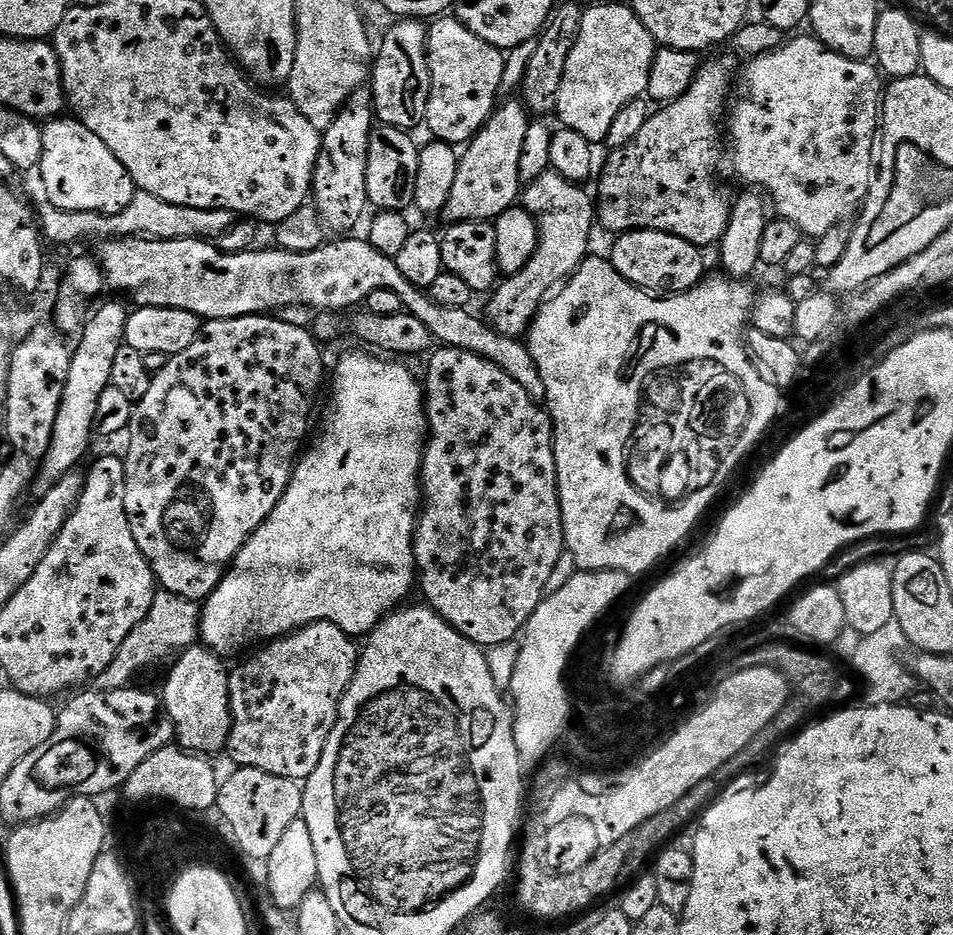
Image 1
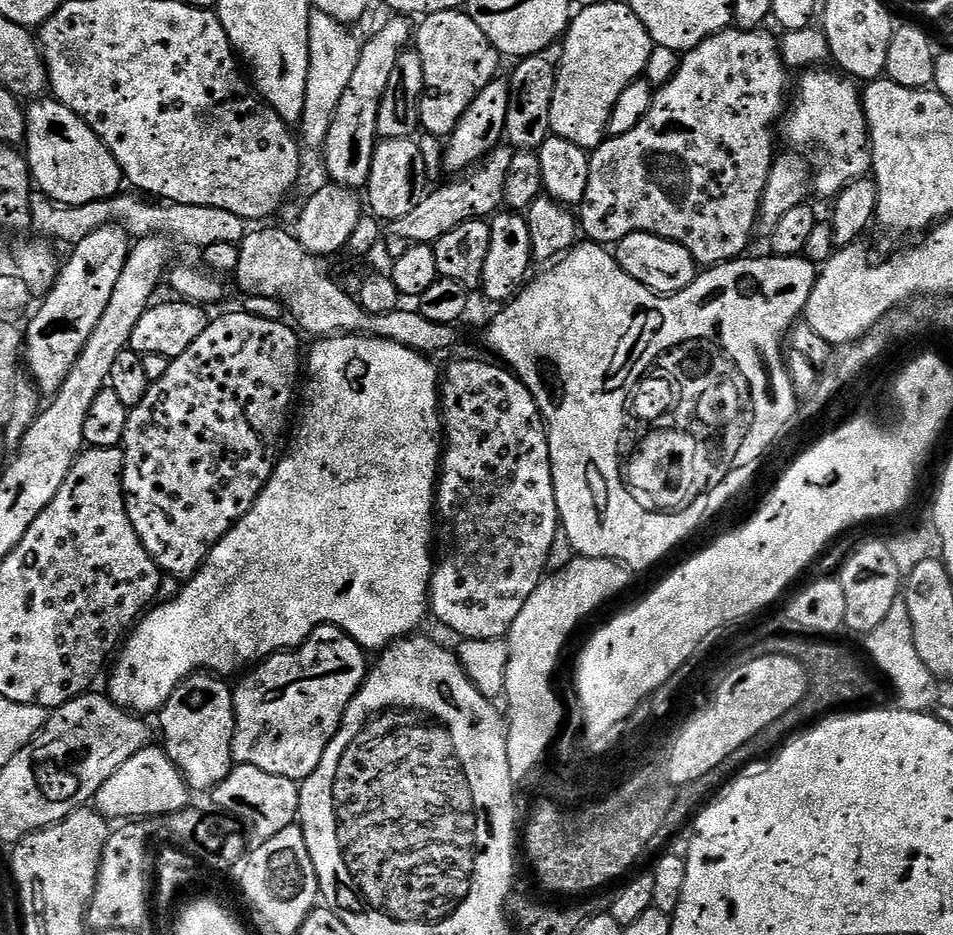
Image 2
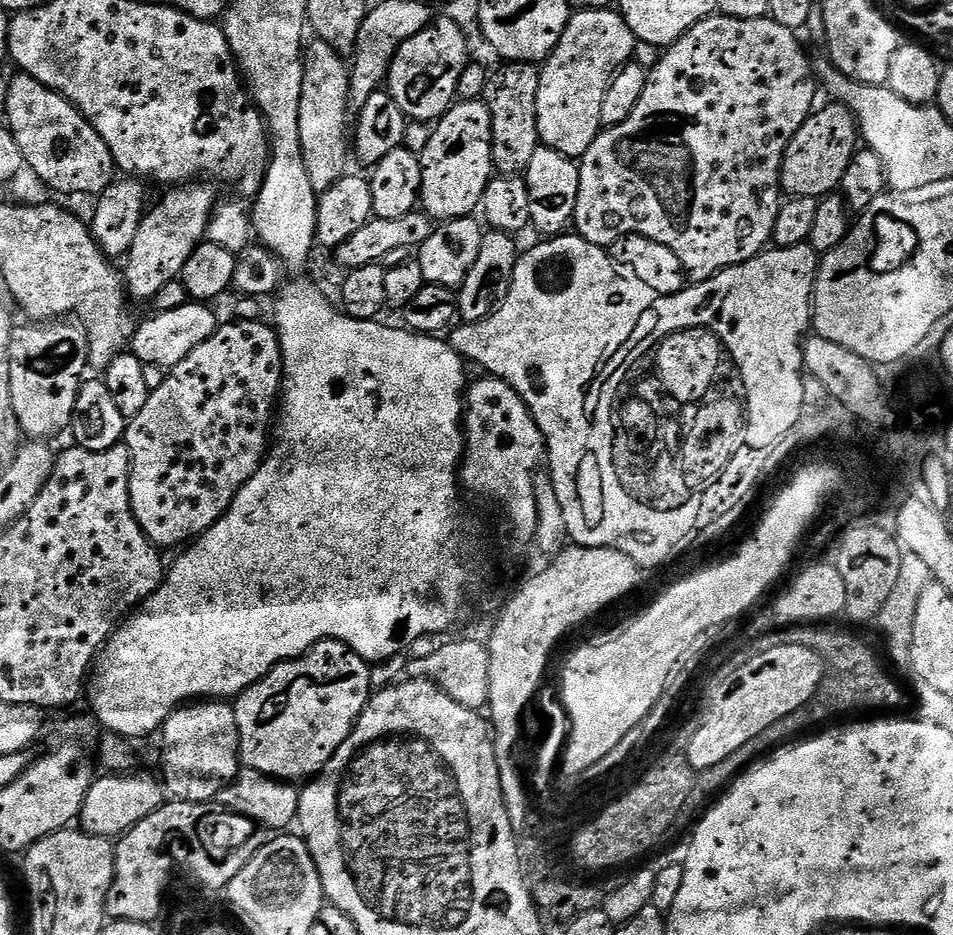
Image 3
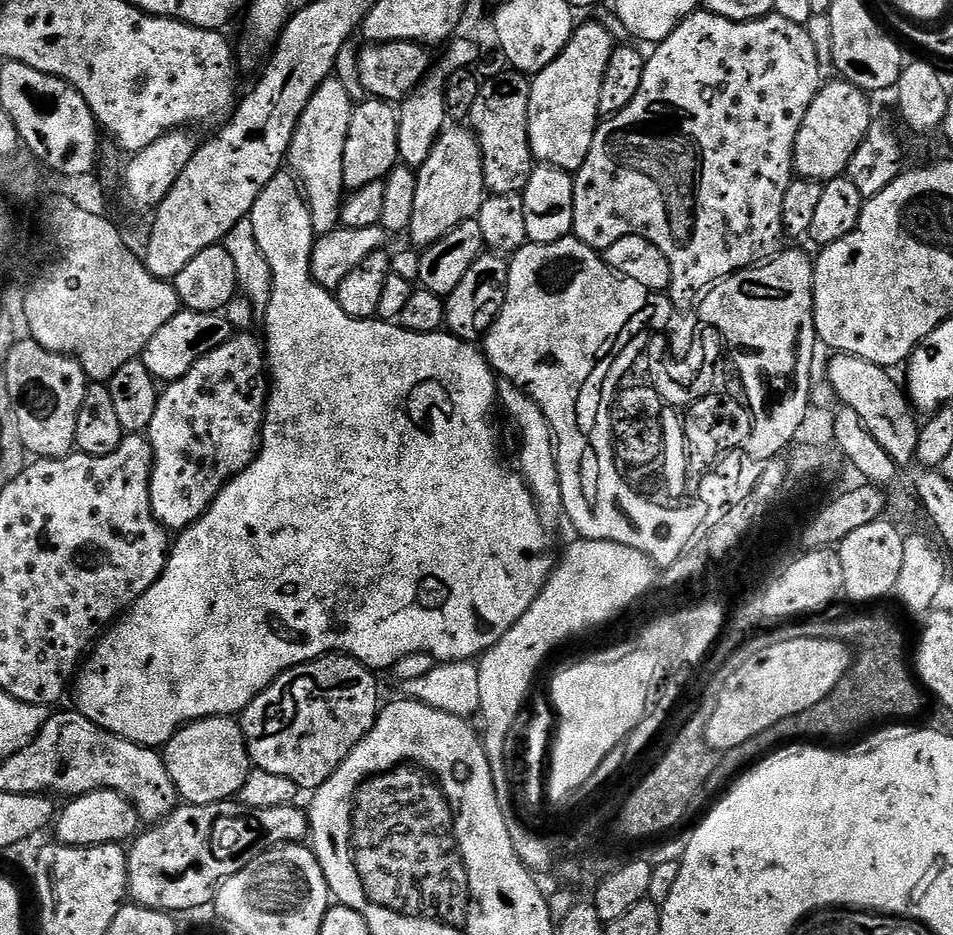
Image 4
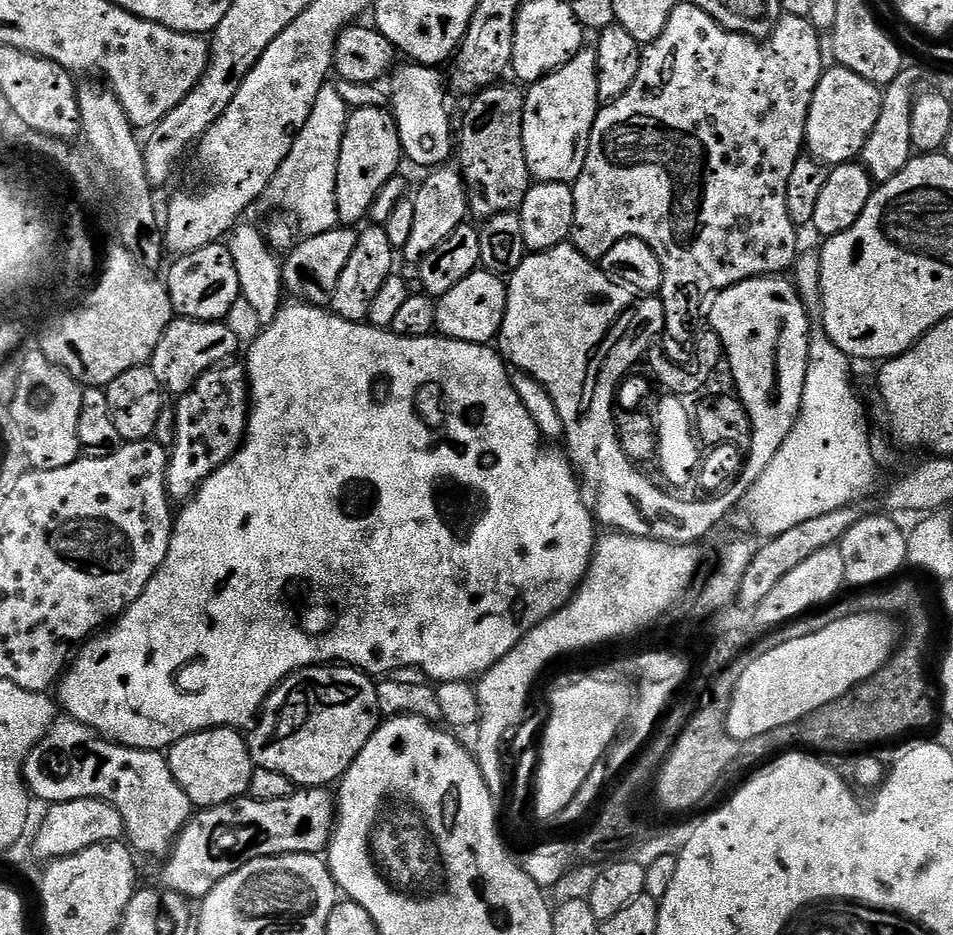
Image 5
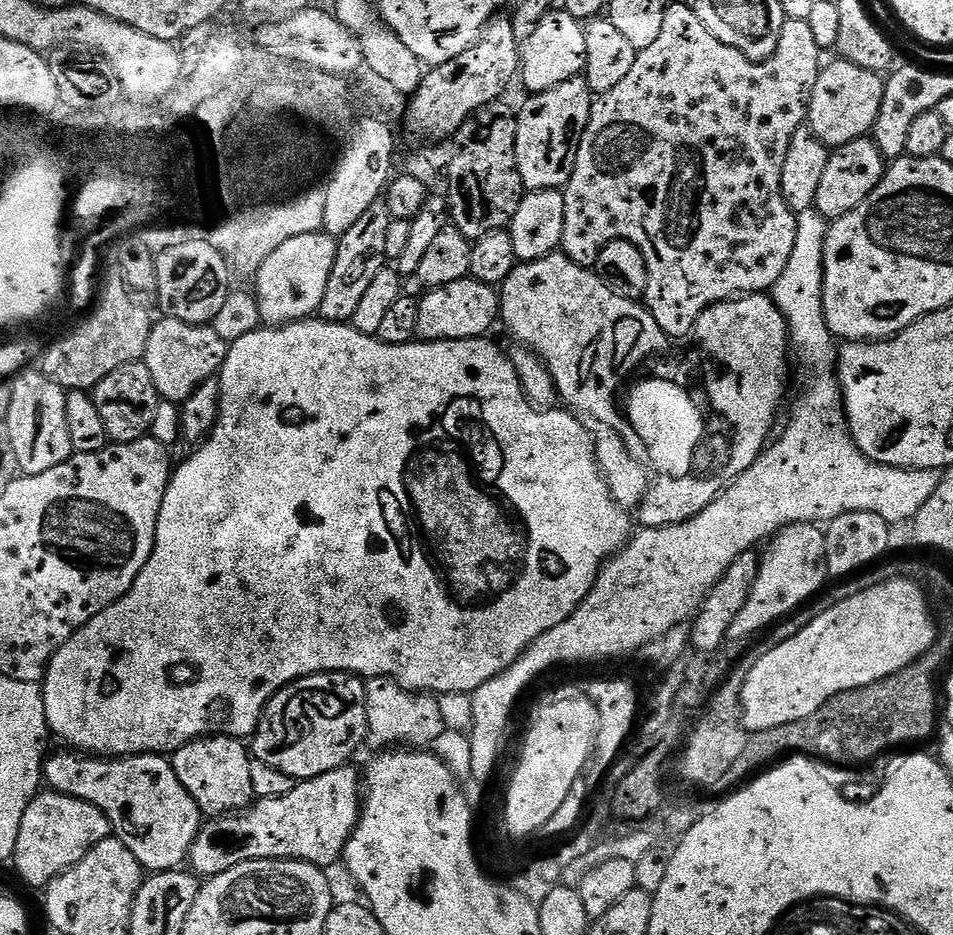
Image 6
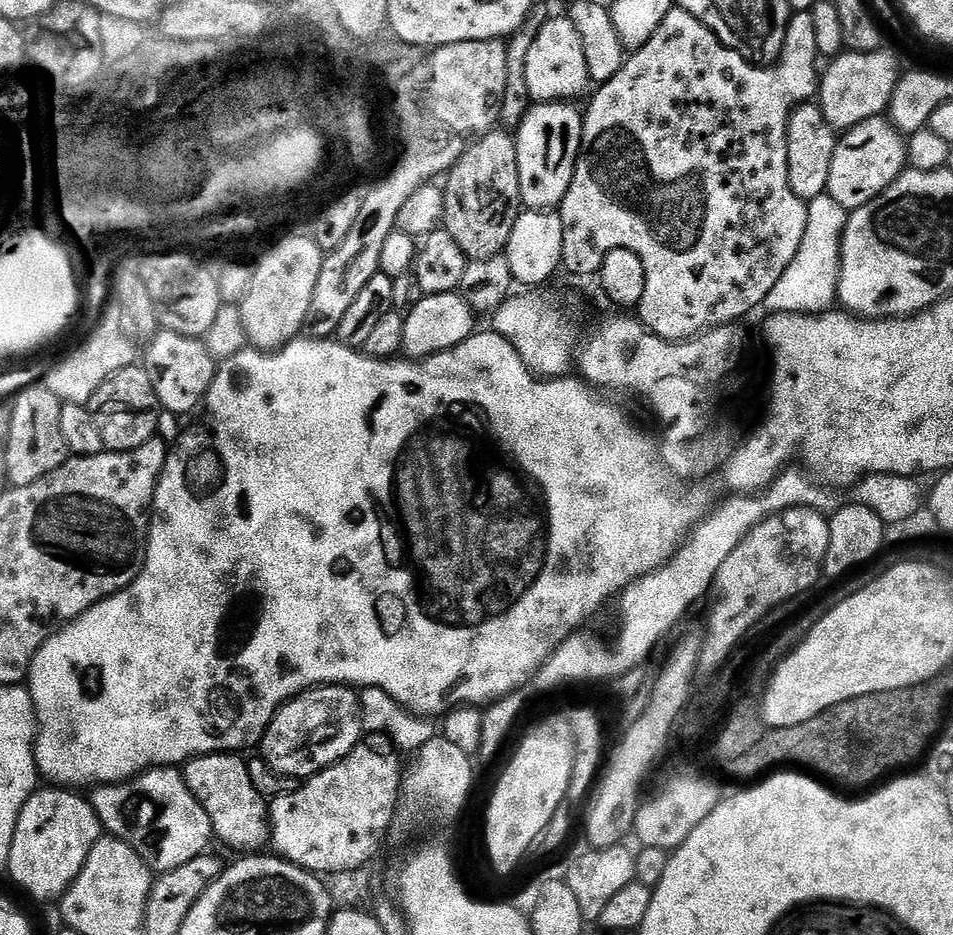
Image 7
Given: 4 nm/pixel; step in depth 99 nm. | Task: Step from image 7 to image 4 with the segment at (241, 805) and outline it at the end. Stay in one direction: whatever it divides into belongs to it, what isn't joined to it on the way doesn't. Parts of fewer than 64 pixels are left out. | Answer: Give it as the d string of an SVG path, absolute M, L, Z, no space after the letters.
M207 716L205 720L196 720L193 724L186 724L183 728L177 730L170 738L170 742L165 744L162 749L164 765L170 774L170 778L176 787L177 797L185 804L217 804L223 800L230 800L239 797L242 790L242 782L246 782L250 771L250 761L248 758L248 743L244 740L244 730L240 727L239 719L230 716Z

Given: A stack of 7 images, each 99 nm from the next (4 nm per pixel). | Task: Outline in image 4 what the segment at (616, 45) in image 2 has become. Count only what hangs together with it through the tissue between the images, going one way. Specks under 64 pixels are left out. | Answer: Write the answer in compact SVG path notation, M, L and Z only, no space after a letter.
M584 24L581 28L579 25L562 54L531 77L530 146L541 165L575 174L582 162L586 162L600 116L598 98L602 94L602 78L606 78L613 47L612 36L602 25Z

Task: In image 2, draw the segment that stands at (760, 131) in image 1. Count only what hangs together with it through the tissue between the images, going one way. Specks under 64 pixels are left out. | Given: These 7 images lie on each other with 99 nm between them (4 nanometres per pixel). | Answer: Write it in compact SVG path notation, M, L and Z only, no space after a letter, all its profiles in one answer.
M817 66L801 71L799 76L800 81L794 84L794 95L787 101L786 111L779 121L778 136L783 143L784 140L788 143L785 145L789 149L813 148L824 155L814 160L814 192L835 198L848 184L865 179L872 166L864 98L855 79L845 78L831 67Z

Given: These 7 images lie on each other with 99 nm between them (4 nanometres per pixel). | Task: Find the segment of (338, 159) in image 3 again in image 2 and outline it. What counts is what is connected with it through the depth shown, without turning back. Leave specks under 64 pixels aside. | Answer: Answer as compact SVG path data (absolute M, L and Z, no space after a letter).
M313 11L310 18L310 70L306 78L306 110L298 125L305 149L323 149L326 134L330 134L334 110L338 110L338 102L342 94L346 94L346 86L350 86L354 66L358 66L361 41L355 40L348 32L351 31L334 18L320 11Z

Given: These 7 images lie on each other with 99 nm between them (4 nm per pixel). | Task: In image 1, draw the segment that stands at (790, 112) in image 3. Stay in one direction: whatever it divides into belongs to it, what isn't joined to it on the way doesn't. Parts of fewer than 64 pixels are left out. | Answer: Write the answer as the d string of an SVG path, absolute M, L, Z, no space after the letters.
M728 56L721 60L712 60L709 64L701 63L696 81L690 86L690 90L686 90L686 94L682 94L682 98L665 103L661 112L653 111L646 126L638 130L634 139L626 142L626 146L611 149L607 153L609 156L604 164L604 173L600 176L600 189L594 192L599 227L604 227L611 234L649 228L655 232L675 234L697 246L719 245L730 222L733 201L730 196L728 200L728 192L720 185L716 171L720 168L721 124L734 92L734 77L737 72L738 64L736 68L735 62Z

